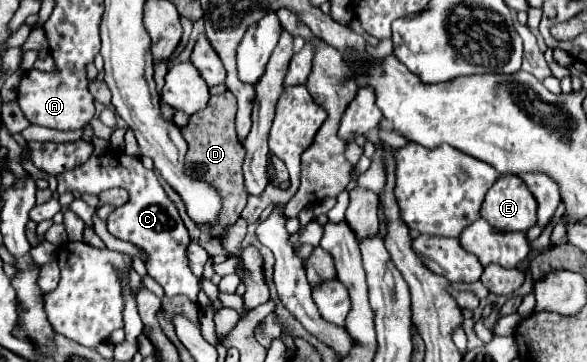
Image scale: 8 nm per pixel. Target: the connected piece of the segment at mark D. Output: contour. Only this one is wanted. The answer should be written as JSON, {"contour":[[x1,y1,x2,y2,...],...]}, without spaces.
{"contour":[[224,91,222,95,210,97,208,107,192,115,188,125,180,129,180,133,184,135,188,143,188,153,184,161,188,173,196,177,198,181,208,181,210,185,216,185,216,189,220,189,222,193,220,225,212,225,212,229,200,229,202,233,208,233,210,237,214,237,216,233,224,233,224,229,230,229,236,223,248,197,244,191,244,179,242,179,244,147,236,139,234,117,236,117,236,97,230,91]]}

